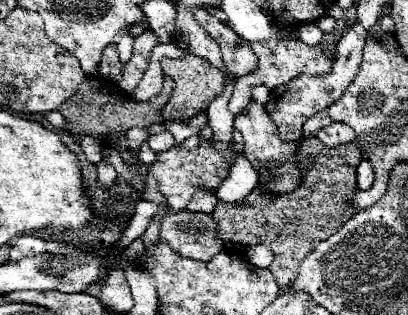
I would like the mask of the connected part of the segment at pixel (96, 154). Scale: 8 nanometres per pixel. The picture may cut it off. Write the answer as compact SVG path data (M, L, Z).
M82 136L79 142L81 143L83 152L90 162L97 164L103 159L101 145L95 139L90 136Z

